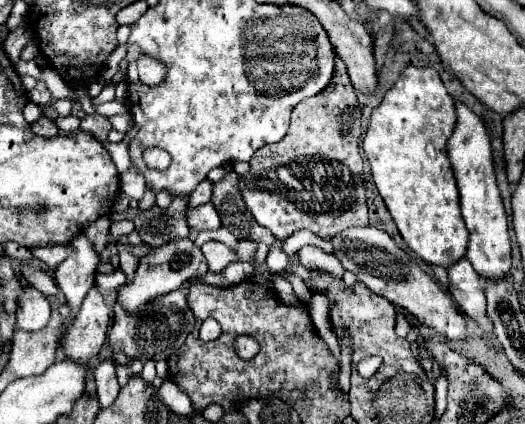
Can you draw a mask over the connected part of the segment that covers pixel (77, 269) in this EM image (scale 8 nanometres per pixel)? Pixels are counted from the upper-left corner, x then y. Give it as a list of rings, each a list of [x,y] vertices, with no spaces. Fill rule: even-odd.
[[[80,234],[72,242],[74,252],[56,268],[56,286],[64,294],[68,308],[72,310],[72,316],[64,320],[64,328],[74,320],[74,316],[80,310],[80,304],[84,296],[88,294],[88,288],[94,286],[96,268],[100,264],[100,254],[94,250],[92,242]]]

